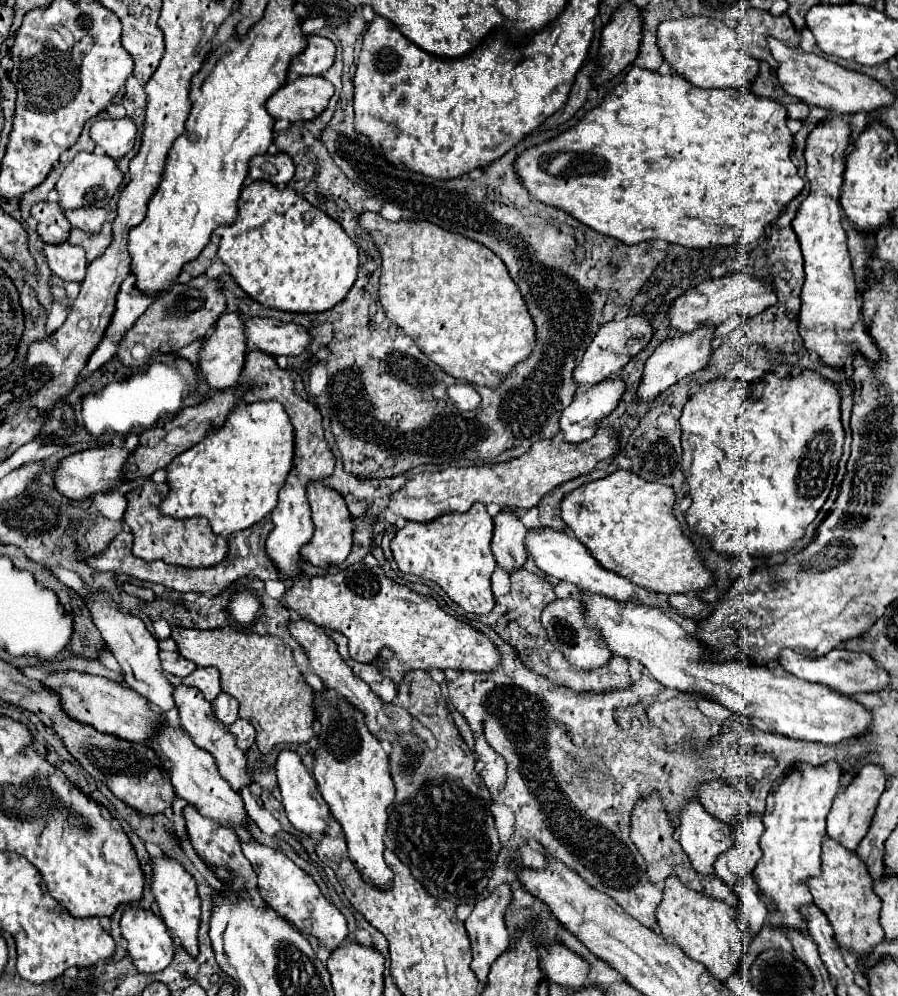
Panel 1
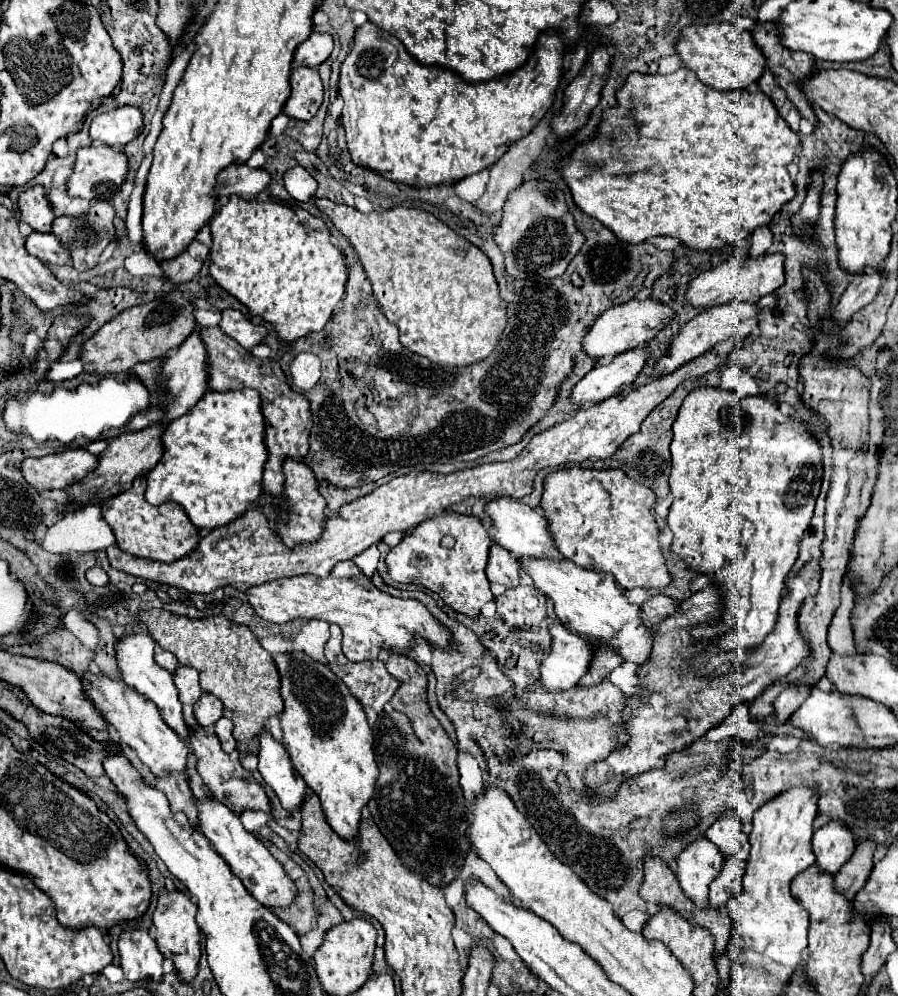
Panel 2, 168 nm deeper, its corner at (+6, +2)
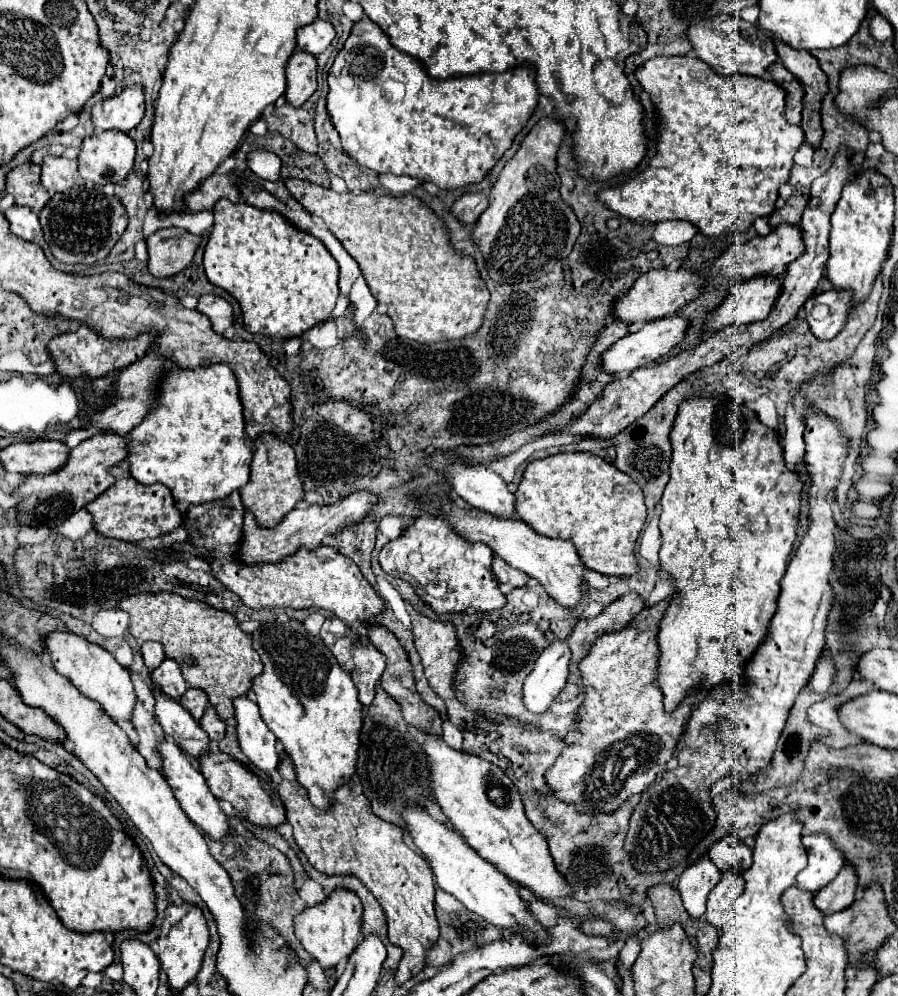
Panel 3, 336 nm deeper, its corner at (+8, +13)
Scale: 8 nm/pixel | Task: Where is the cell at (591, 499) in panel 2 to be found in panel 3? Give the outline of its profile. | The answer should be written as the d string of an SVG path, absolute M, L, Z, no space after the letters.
M566 452L532 460L514 496L516 514L542 536L570 540L588 570L604 576L638 572L634 544L646 520L644 496L628 474L604 458L590 452Z

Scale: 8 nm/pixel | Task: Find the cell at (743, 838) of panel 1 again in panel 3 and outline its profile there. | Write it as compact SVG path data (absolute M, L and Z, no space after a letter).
M724 872L722 880L714 886L708 896L708 908L704 920L712 924L718 932L724 930L724 912L732 906L732 902L744 892L744 878L736 872Z

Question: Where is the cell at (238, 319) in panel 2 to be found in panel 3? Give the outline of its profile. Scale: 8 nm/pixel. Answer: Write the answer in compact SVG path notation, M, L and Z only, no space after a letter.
M212 294L200 296L196 310L202 312L212 322L216 334L222 334L232 324L232 306L220 296L212 296Z

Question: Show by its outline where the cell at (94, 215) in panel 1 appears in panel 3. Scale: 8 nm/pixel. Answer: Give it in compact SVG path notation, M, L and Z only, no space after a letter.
M44 156L42 160L42 184L44 188L54 192L64 192L76 184L82 184L82 176L78 174L78 162L64 156Z

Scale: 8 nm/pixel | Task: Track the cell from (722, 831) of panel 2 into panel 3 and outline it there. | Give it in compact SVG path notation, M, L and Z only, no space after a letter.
M734 834L718 840L710 852L710 860L716 864L720 872L740 872L744 874L752 864L752 852L746 844L742 844Z

